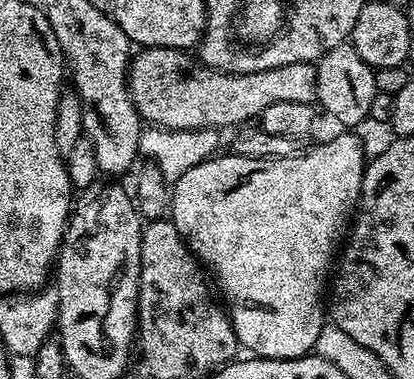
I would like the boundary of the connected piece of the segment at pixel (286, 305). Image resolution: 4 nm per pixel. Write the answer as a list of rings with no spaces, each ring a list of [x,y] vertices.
[[[342,132],[339,138],[330,138],[327,142],[322,142],[319,146],[314,146],[310,151],[299,152],[294,155],[293,158],[245,158],[239,154],[233,152],[227,152],[223,158],[221,156],[213,156],[207,159],[205,162],[196,164],[194,168],[189,168],[188,172],[184,172],[179,179],[176,179],[172,183],[172,193],[169,195],[169,207],[168,207],[168,218],[169,221],[173,222],[176,229],[180,232],[180,236],[186,239],[186,245],[190,247],[191,254],[198,259],[199,263],[203,267],[209,268],[214,266],[214,278],[218,282],[222,282],[222,294],[226,297],[225,305],[228,307],[228,313],[230,315],[230,323],[234,326],[234,329],[239,332],[245,332],[245,330],[251,330],[252,333],[258,334],[258,350],[257,353],[263,358],[304,358],[307,354],[311,353],[316,344],[316,336],[320,336],[322,327],[324,325],[324,287],[327,285],[328,279],[332,274],[332,267],[336,262],[336,254],[334,258],[334,242],[341,243],[343,239],[347,237],[348,227],[352,222],[352,215],[355,213],[356,207],[362,196],[362,172],[364,169],[364,157],[362,158],[362,142],[357,138],[354,132]]]

